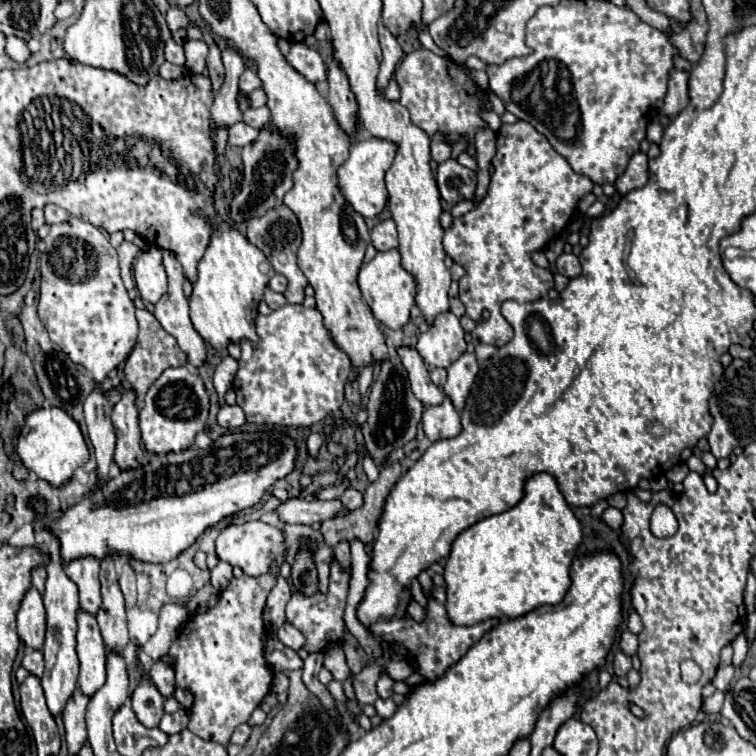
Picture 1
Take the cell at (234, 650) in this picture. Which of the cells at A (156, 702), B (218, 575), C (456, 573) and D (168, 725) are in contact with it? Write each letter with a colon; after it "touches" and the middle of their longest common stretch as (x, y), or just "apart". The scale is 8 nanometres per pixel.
A: apart
B: touches (227, 585)
C: apart
D: touches (188, 718)

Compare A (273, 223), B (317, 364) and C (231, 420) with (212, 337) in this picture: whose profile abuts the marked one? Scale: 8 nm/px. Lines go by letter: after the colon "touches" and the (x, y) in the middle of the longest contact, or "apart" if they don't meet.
A: touches (260, 251)
B: touches (255, 332)
C: apart

